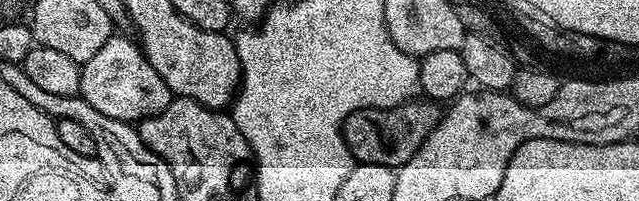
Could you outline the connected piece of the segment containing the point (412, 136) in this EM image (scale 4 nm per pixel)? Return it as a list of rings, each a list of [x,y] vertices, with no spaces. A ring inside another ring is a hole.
[[[412,98],[403,104],[394,105],[392,108],[359,108],[348,116],[344,122],[343,137],[347,143],[352,157],[361,164],[384,164],[398,170],[425,142],[427,135],[439,125],[441,119],[441,108],[436,101],[426,98]]]

